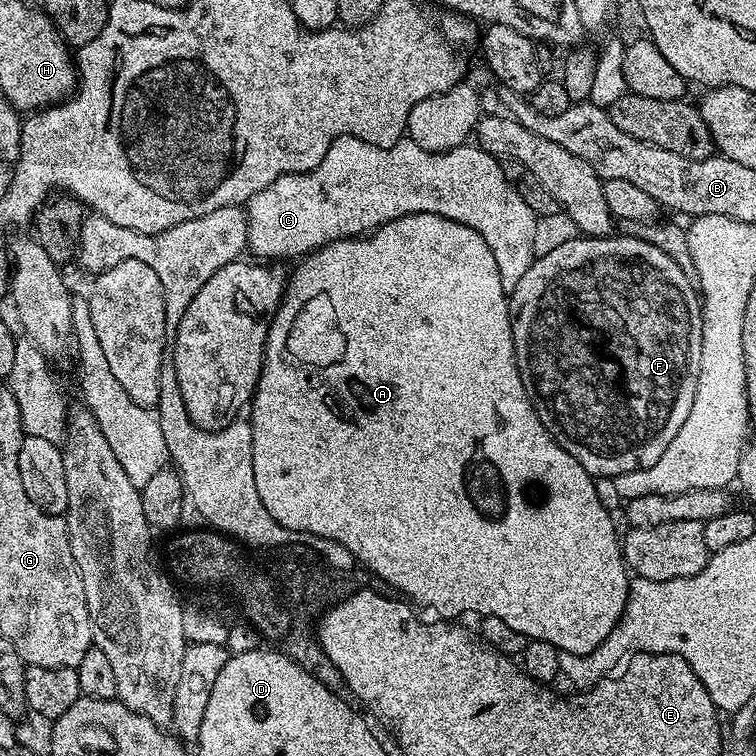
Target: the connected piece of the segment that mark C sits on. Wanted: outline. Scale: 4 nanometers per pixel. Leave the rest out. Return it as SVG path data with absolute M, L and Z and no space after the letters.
M339 136L330 146L330 150L326 150L326 158L322 158L322 162L318 166L314 166L312 172L295 172L294 174L280 176L274 182L270 182L270 186L266 186L266 190L258 190L258 194L254 194L248 199L246 205L248 213L248 248L250 252L256 255L253 257L263 258L268 262L280 262L283 256L300 258L335 240L363 237L369 232L376 231L377 228L381 228L386 222L394 222L394 218L402 218L406 214L438 214L442 218L450 218L454 222L460 222L462 226L470 226L470 230L478 230L478 234L482 234L482 238L486 238L486 246L490 246L490 250L498 262L498 274L502 278L502 286L505 292L511 294L514 286L518 286L518 282L522 282L526 270L530 270L533 260L536 259L534 254L534 226L536 225L537 215L532 212L529 206L526 206L526 202L522 200L518 188L514 186L512 181L508 180L507 174L504 173L504 167L505 165L497 157L485 152L479 146L473 146L471 143L460 144L456 148L451 148L448 152L431 152L422 146L418 146L410 138L399 140L397 144L389 148L383 148L353 136Z

